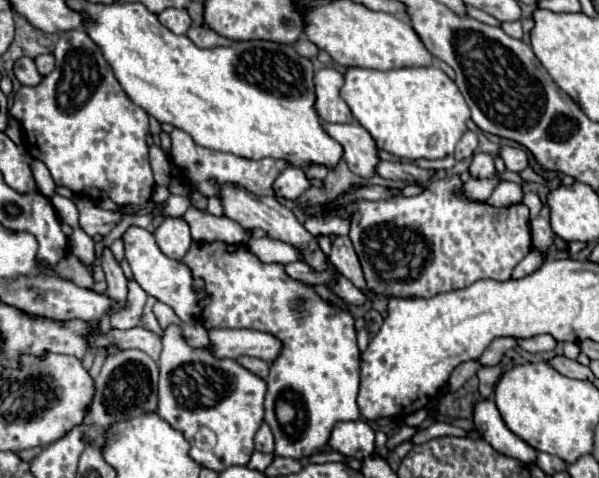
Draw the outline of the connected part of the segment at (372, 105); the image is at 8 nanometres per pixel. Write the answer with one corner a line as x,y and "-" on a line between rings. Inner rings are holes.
429,66
429,68
395,68
395,70
387,70
387,72
373,72
373,70
367,70
367,68
347,68
347,74
345,74
345,84
341,88
341,98
347,102
347,106
351,108
351,114
353,118
363,126
367,128
367,132
373,136
375,144
379,150
391,154
391,156
397,156
397,158
407,158
407,160
419,160
419,158
427,158
427,160
435,160
435,158
445,158
449,154
453,154
457,142
461,140
461,136
465,134
467,126
465,122
469,120
469,106
465,104
463,100
463,94
457,90
457,84
437,66

